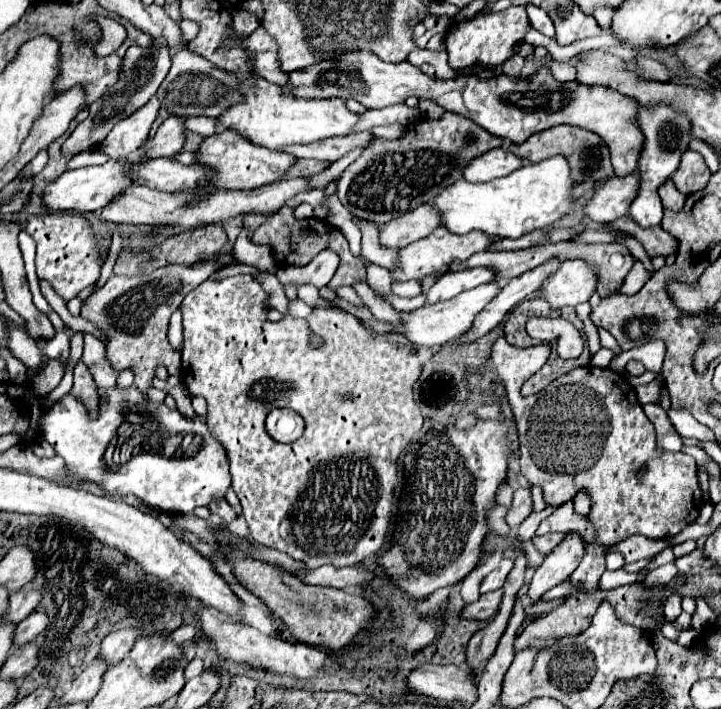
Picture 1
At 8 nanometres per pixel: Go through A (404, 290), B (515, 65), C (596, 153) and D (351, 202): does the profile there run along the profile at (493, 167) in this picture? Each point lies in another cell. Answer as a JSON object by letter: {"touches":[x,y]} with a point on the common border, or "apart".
{"A":"apart","B":"apart","C":{"touches":[516,154]},"D":{"touches":[478,156]}}

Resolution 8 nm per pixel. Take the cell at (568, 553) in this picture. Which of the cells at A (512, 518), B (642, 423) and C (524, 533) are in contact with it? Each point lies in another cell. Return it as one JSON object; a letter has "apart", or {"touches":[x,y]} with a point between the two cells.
{"A":"apart","B":{"touches":[576,567]},"C":"apart"}

